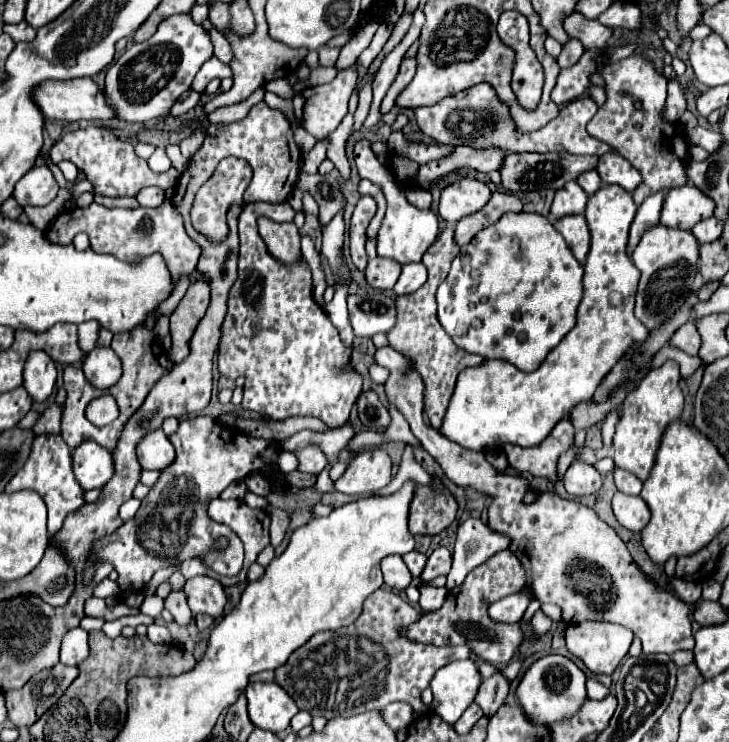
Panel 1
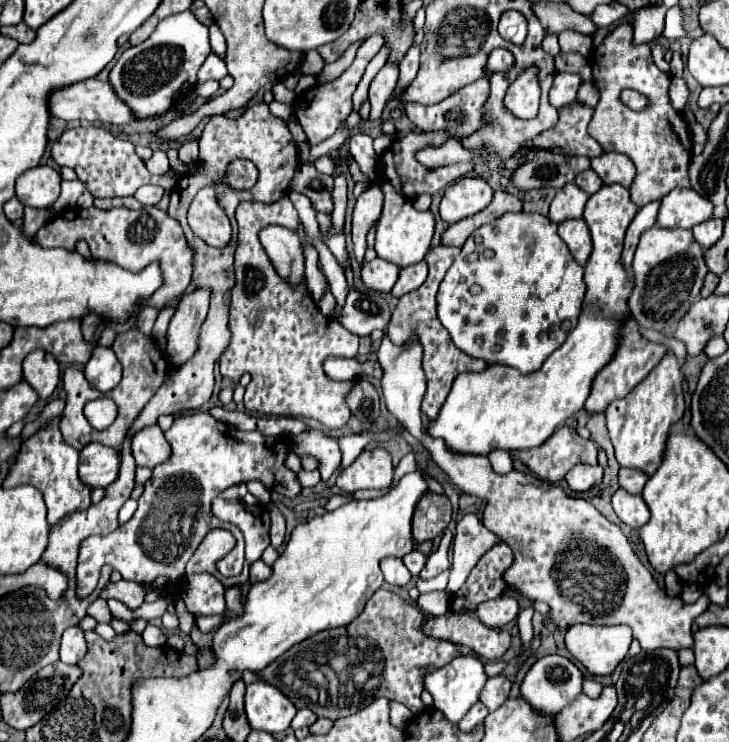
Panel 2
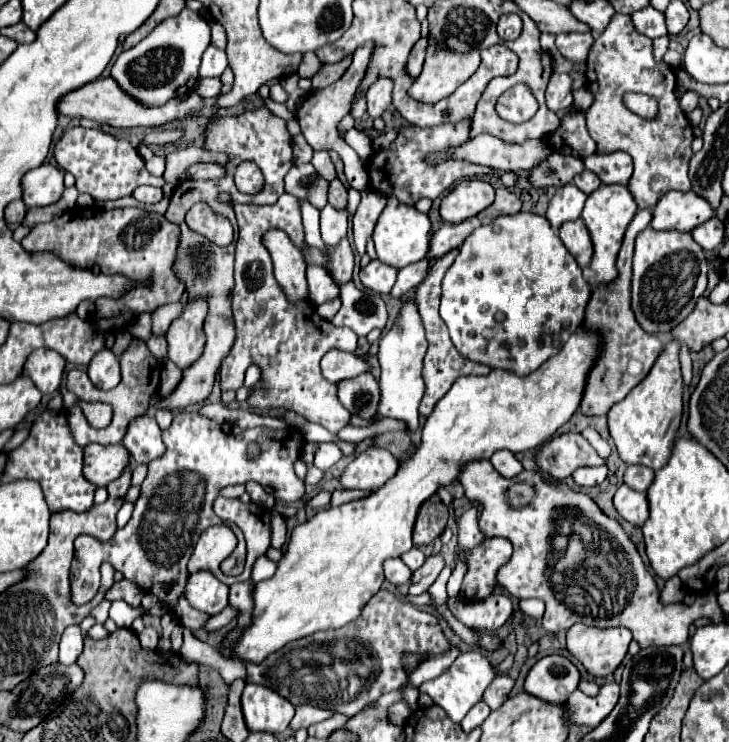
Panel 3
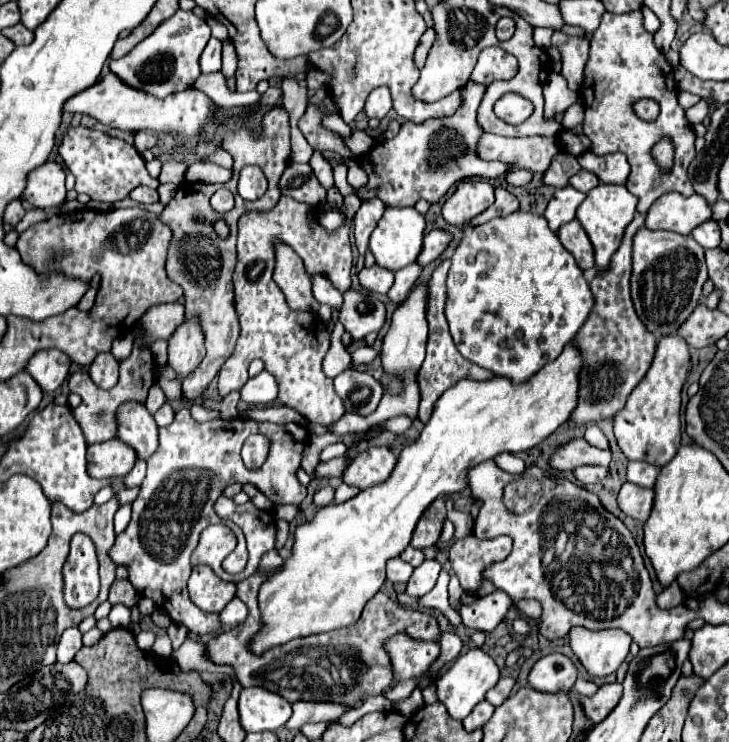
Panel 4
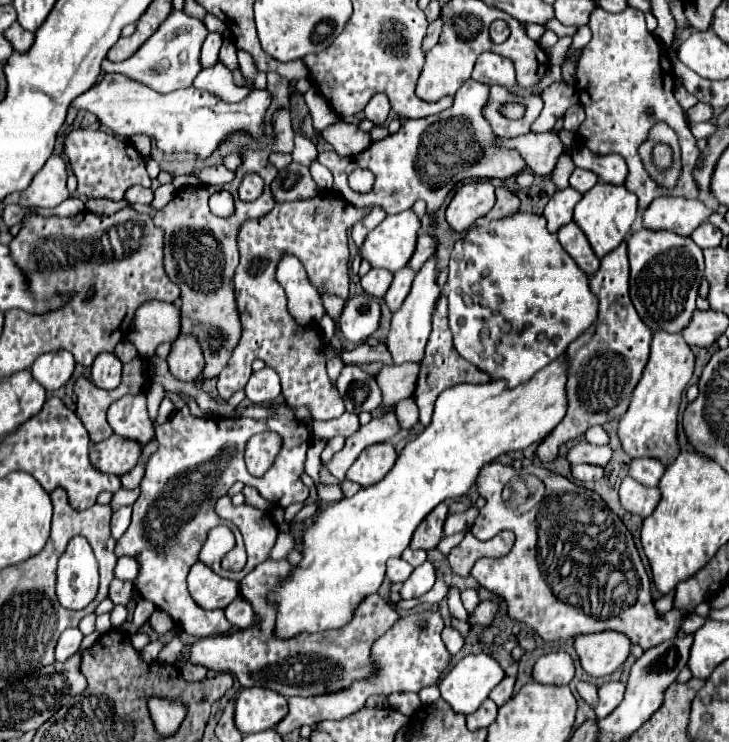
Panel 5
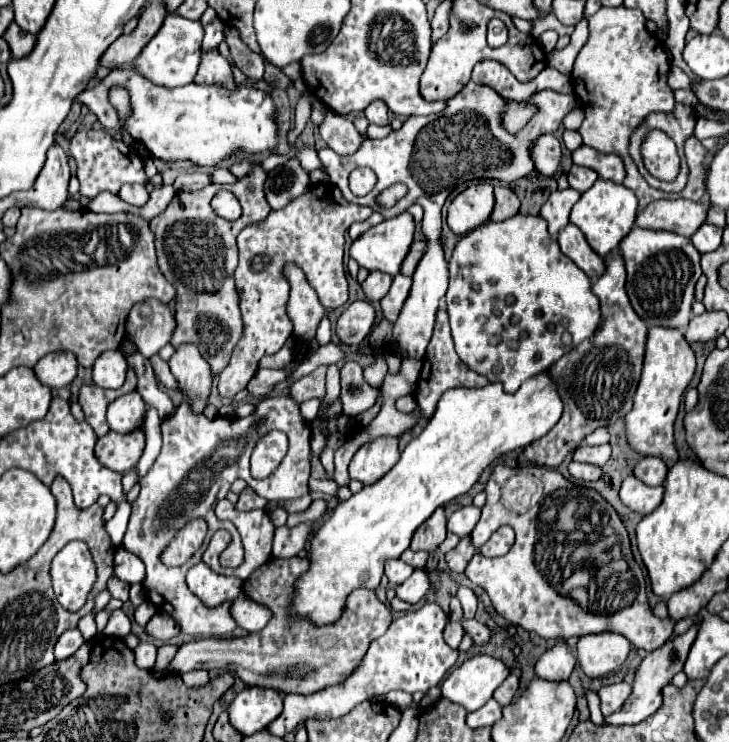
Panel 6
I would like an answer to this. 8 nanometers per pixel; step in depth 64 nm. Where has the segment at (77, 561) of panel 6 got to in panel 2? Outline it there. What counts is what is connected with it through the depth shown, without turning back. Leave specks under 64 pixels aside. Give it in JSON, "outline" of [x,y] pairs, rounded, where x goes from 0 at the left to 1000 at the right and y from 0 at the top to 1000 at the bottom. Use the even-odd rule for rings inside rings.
{"outline":[[[283,555],[241,561],[239,574],[225,582],[236,601],[236,615],[228,625],[211,631],[209,647],[200,652],[189,674],[187,693],[156,714],[151,722],[123,722],[112,730],[107,755],[107,803],[121,803],[134,786],[137,763],[151,760],[165,768],[170,782],[206,787],[214,776],[230,776],[230,792],[241,795],[252,776],[252,763],[296,706],[288,687],[291,674],[313,655],[357,647],[365,658],[381,660],[401,671],[412,666],[406,639],[390,628],[395,609],[381,609],[357,582],[335,582],[294,566]]]}

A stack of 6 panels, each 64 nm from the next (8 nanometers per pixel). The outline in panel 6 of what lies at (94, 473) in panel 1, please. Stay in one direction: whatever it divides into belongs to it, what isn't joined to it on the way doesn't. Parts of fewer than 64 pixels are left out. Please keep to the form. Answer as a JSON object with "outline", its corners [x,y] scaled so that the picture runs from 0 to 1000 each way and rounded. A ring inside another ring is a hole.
{"outline":[[[187,580],[181,585],[162,585],[162,582],[148,582],[132,596],[129,612],[145,631],[156,636],[176,636],[181,633],[198,606],[198,582]]]}

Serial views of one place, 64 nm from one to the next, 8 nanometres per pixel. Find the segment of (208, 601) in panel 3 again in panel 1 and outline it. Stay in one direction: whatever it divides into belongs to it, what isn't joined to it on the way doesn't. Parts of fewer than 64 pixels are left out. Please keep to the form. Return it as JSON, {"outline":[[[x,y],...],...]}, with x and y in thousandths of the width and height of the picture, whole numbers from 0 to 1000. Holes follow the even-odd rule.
{"outline":[[[272,776],[255,784],[252,798],[258,803],[258,817],[263,827],[285,827],[291,833],[305,830],[310,817],[310,801],[299,782],[285,776]]]}

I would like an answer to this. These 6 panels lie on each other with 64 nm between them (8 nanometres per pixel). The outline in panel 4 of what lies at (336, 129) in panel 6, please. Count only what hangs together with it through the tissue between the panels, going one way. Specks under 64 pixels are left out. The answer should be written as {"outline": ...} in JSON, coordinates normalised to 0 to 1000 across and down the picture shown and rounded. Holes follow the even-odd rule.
{"outline":[[[488,175],[486,183],[477,186],[477,189],[472,189],[472,191],[475,191],[475,197],[477,197],[488,210],[497,210],[497,208],[508,205],[508,199],[516,197],[513,186],[508,186],[502,178],[494,178],[494,175]]]}

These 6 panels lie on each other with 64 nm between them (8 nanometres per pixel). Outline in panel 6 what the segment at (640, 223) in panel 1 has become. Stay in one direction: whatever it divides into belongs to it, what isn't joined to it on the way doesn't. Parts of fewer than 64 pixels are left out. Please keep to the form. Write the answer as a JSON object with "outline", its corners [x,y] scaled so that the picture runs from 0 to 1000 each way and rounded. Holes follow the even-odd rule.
{"outline":[[[850,337],[837,340],[829,348],[829,356],[829,372],[823,372],[823,377],[812,385],[812,394],[820,399],[826,418],[820,445],[809,456],[787,466],[754,496],[754,507],[765,515],[765,528],[774,542],[774,558],[754,585],[735,593],[719,606],[713,620],[763,631],[776,617],[776,612],[782,612],[809,582],[823,574],[842,571],[867,550],[870,528],[878,515],[889,442],[870,420],[870,415],[864,415],[859,396],[859,361],[853,356]]]}

